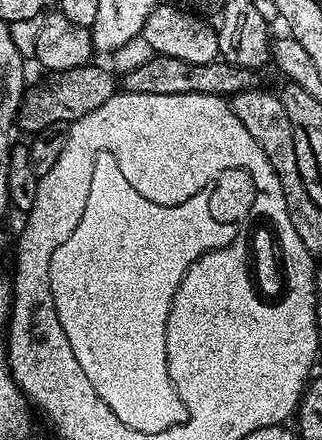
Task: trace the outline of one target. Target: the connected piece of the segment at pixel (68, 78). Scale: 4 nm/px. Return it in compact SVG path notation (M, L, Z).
M85 65L69 71L57 71L47 76L48 83L40 83L37 87L29 86L20 103L19 130L21 127L22 130L28 131L27 133L35 133L46 129L46 125L58 125L59 123L70 125L86 117L86 113L94 113L98 105L110 101L110 97L118 91L117 76L107 66L106 68L92 66Z

